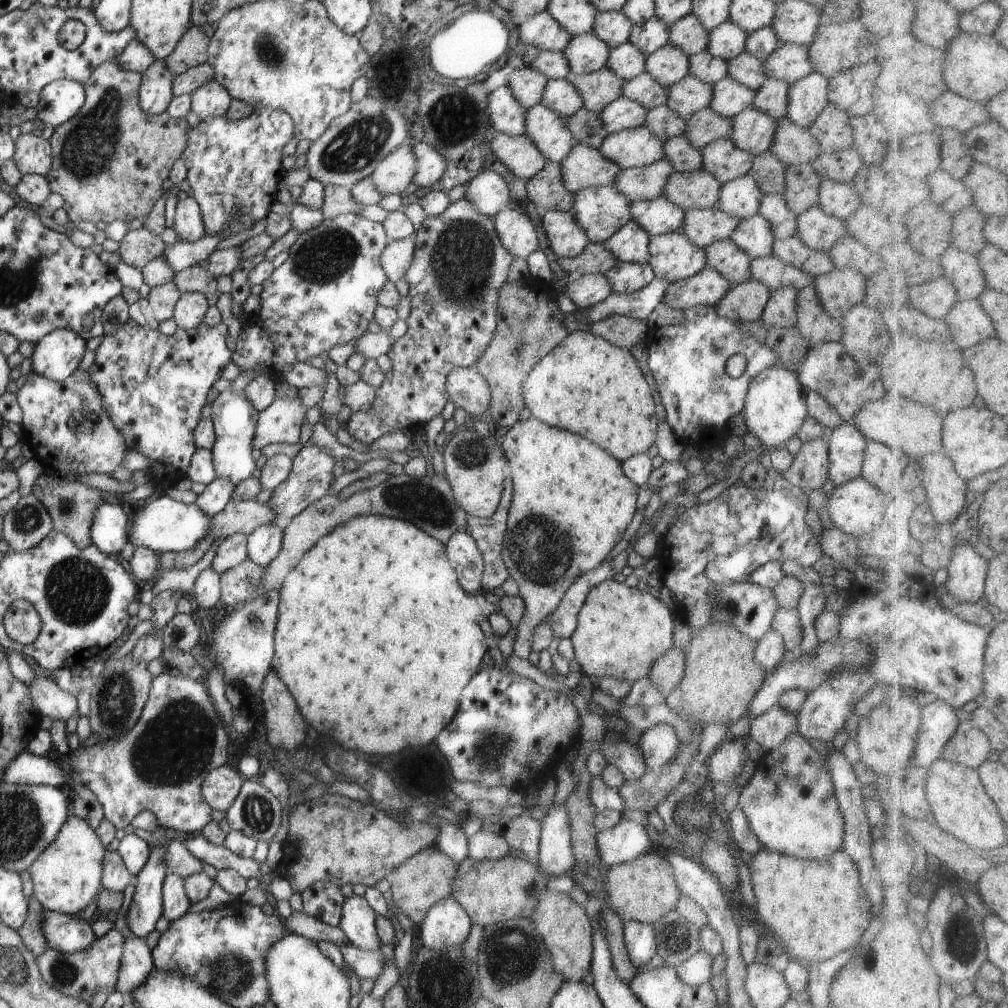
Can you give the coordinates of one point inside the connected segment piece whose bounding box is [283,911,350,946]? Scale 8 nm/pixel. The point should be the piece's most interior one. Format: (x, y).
(299, 923)

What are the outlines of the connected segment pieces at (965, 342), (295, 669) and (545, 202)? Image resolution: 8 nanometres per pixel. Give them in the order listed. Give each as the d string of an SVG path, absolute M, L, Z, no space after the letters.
M978 300L958 302L950 318L946 320L952 326L956 342L962 348L970 348L974 346L974 342L980 344L992 336L998 336L994 320L990 318L990 314L984 310L984 306Z
M360 515L340 523L334 530L325 534L304 554L294 570L284 578L278 590L279 605L275 638L275 653L272 670L288 687L305 721L320 732L319 736L332 738L348 750L360 750L364 754L396 754L404 748L430 744L444 726L459 711L461 692L472 677L481 669L480 662L488 652L486 636L478 625L478 616L488 616L498 612L494 602L486 600L484 594L470 596L457 581L457 572L446 556L445 543L436 540L420 527L404 519L380 515Z
M548 161L525 184L526 202L532 202L540 210L570 212L573 194L562 184L560 163Z

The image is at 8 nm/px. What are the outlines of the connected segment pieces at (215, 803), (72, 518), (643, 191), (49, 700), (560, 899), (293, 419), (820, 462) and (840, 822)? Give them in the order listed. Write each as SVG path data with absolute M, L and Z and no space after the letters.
M228 765L215 768L203 782L201 788L203 799L213 808L226 812L241 789L240 772Z
M42 472L34 481L31 494L42 502L50 513L53 529L68 535L68 538L71 538L72 542L82 550L93 544L90 536L93 514L96 507L104 502L99 491L75 479L63 480L63 477L61 477L58 480L53 480Z
M664 158L645 167L620 169L613 185L631 203L649 201L662 196L665 182L673 166Z
M36 677L27 687L28 694L41 715L66 722L76 714L76 697L64 692L50 677Z
M546 889L530 916L540 938L544 940L554 970L566 981L580 981L591 970L593 953L593 930L583 907L570 897L568 892Z
M275 397L274 402L257 418L252 446L256 452L268 444L296 444L306 418L300 400Z
M816 439L801 444L801 449L793 458L792 464L784 472L786 480L810 493L821 488L827 481L829 467L827 441Z
M799 732L789 734L773 751L766 752L757 762L750 781L739 790L738 806L744 811L750 828L764 849L799 859L822 860L843 850L844 819L837 805L835 788L825 758Z

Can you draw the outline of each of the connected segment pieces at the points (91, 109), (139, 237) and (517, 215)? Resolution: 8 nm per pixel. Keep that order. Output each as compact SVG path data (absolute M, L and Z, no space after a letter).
M115 59L103 62L83 84L86 98L77 116L54 128L53 135L47 140L51 143L54 156L50 173L45 177L50 183L51 192L64 199L63 208L73 223L81 220L106 224L115 220L130 223L134 218L146 219L165 193L162 182L168 178L172 165L187 148L191 130L188 121L172 118L168 110L162 114L146 114L139 105L141 82L140 73L122 70Z
M141 227L122 238L119 252L126 264L142 270L151 260L161 256L165 246L160 235L154 235Z
M508 206L493 216L493 223L504 248L513 257L526 258L539 250L536 225L522 210Z

